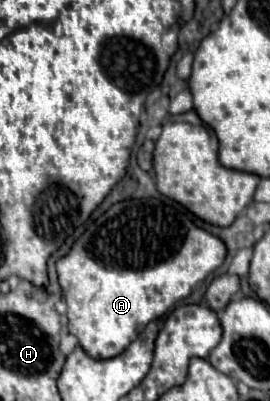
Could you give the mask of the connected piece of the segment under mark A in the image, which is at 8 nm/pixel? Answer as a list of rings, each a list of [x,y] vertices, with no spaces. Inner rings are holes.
[[[164,197],[120,201],[100,215],[70,247],[70,251],[56,261],[58,281],[68,301],[68,331],[78,337],[80,347],[86,349],[90,357],[116,357],[136,339],[146,323],[162,317],[176,301],[188,297],[198,283],[222,265],[224,257],[224,243],[196,227],[190,215],[186,215],[186,209],[176,201]]]

